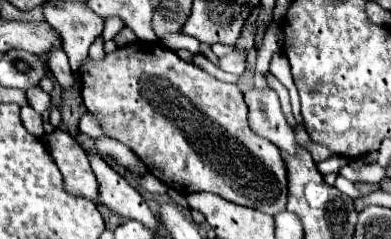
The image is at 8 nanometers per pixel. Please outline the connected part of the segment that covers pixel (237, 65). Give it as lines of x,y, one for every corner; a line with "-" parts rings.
236,51
224,55
222,59
218,59
218,67
222,71
228,71
228,73
234,73
234,75
242,75
244,73
244,67
246,67
246,61
242,55
238,55

